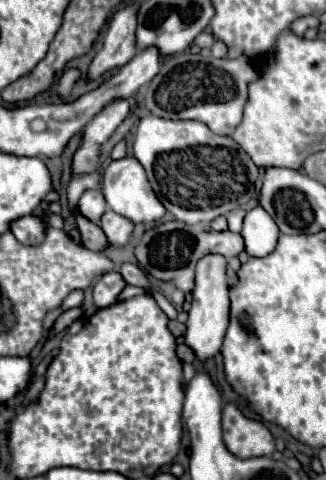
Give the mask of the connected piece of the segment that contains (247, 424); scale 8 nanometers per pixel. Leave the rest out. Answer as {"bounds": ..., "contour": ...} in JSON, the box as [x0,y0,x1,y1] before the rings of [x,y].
{"bounds":[223,402,275,456],"contour":[[[227,402],[223,408],[223,440],[235,456],[271,456],[275,450],[273,436],[263,422],[247,418],[237,404]]]}

